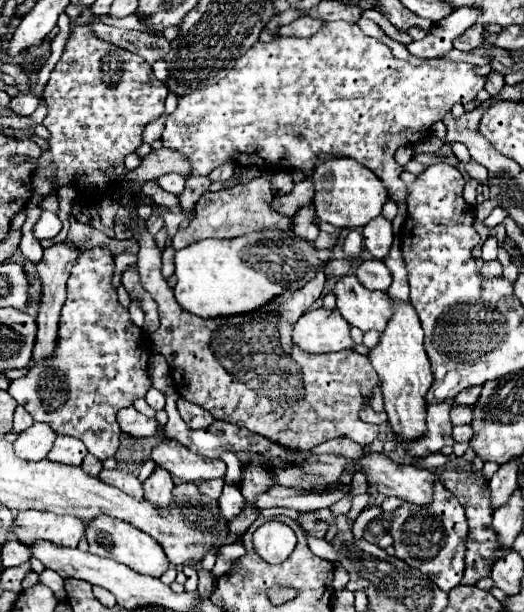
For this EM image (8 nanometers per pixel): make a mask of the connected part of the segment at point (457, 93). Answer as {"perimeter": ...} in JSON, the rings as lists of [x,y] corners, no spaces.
{"perimeter":[[[328,22],[324,24],[324,28],[320,32],[316,32],[314,36],[310,38],[280,38],[276,36],[272,42],[264,44],[264,42],[256,42],[256,46],[250,46],[236,62],[234,62],[234,68],[230,68],[228,76],[222,78],[220,82],[212,84],[212,86],[204,86],[204,88],[198,88],[198,90],[190,90],[188,94],[184,96],[178,96],[178,108],[168,116],[166,120],[166,128],[164,128],[164,140],[162,140],[162,146],[166,148],[172,148],[172,150],[178,150],[182,152],[190,162],[192,162],[192,174],[210,174],[216,166],[224,164],[226,160],[236,160],[240,162],[242,154],[254,154],[254,156],[260,156],[266,166],[262,166],[264,170],[288,170],[288,168],[302,168],[306,176],[310,176],[312,168],[314,168],[314,160],[316,156],[320,154],[334,154],[334,156],[346,156],[346,158],[354,158],[356,162],[364,164],[366,168],[370,168],[384,184],[386,188],[394,194],[392,200],[394,202],[400,202],[400,200],[406,200],[406,184],[398,178],[402,174],[402,168],[394,168],[394,152],[396,148],[400,146],[406,146],[406,144],[414,144],[418,142],[420,138],[426,136],[426,132],[430,130],[430,126],[438,120],[442,120],[442,116],[456,104],[456,102],[462,102],[462,104],[468,104],[476,98],[476,94],[484,88],[488,76],[478,76],[474,72],[474,64],[468,64],[468,62],[452,62],[452,60],[446,60],[446,58],[428,58],[424,60],[424,64],[420,66],[412,66],[410,62],[406,60],[398,60],[390,48],[376,40],[376,38],[370,38],[366,36],[356,24],[352,22]]]}

